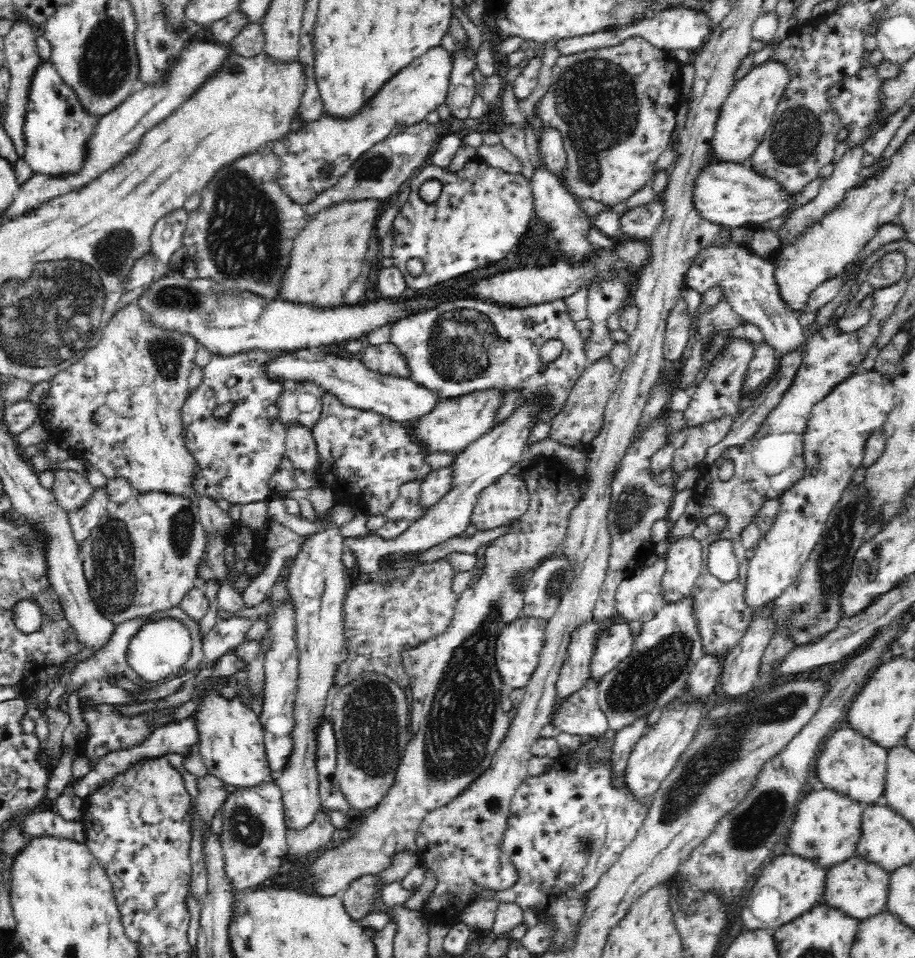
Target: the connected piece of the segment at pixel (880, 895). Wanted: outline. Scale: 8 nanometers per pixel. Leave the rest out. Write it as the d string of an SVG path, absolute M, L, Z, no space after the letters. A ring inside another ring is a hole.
M850 858L834 868L828 870L828 882L826 882L826 902L842 912L846 912L852 918L864 920L870 916L880 914L886 908L886 898L888 898L888 884L890 884L890 874L884 870L884 866L858 858Z

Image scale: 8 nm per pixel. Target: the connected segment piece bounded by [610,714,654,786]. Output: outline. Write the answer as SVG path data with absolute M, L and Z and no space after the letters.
M644 714L636 718L632 724L616 730L611 749L611 761L615 770L615 785L622 784L622 772L625 772L627 762L634 745L644 736L647 727L652 723L654 715Z

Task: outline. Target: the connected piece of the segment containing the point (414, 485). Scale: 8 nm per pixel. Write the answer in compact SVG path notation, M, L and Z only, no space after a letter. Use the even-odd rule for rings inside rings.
M414 480L400 486L398 499L386 510L384 515L386 521L409 520L413 522L423 518L423 510L419 506L421 481Z

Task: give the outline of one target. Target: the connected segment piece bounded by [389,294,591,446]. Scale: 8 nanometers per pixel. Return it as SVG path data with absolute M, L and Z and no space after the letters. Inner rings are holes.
M458 295L452 299L442 299L432 308L412 312L410 316L392 323L389 341L393 342L404 355L409 368L409 380L424 386L424 389L430 390L441 400L479 393L482 390L498 390L503 394L511 390L520 390L521 399L516 410L522 406L537 408L527 446L550 439L552 421L560 411L564 410L578 378L588 366L591 366L584 353L583 335L576 328L564 298L520 307L484 300L479 295ZM552 338L561 340L564 343L564 350L554 362L545 365L540 360L538 350L546 340Z

